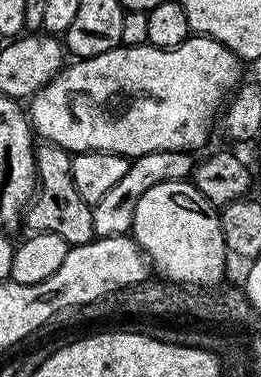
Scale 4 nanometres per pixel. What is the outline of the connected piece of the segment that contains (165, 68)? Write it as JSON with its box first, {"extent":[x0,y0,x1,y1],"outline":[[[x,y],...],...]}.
{"extent":[27,35,242,158],"outline":[[[190,35],[178,48],[154,48],[152,44],[140,44],[134,48],[122,46],[107,50],[107,54],[99,54],[95,58],[86,60],[74,59],[72,63],[61,69],[61,72],[47,86],[43,86],[28,101],[27,115],[31,121],[31,127],[42,141],[54,144],[65,149],[70,154],[78,152],[114,152],[120,156],[136,158],[143,154],[151,154],[155,150],[179,150],[189,152],[193,148],[201,148],[209,140],[209,131],[213,128],[213,119],[218,119],[227,97],[238,87],[242,79],[242,61],[227,46],[223,46],[218,40],[212,40],[209,36]]]}

